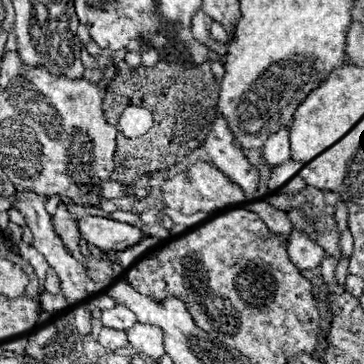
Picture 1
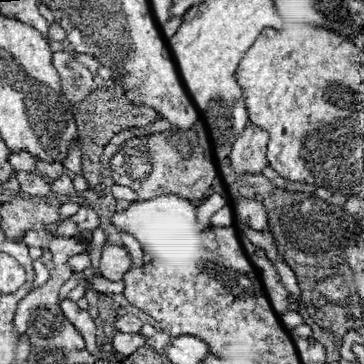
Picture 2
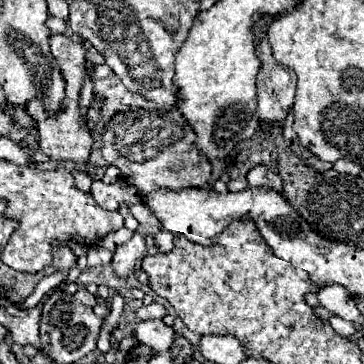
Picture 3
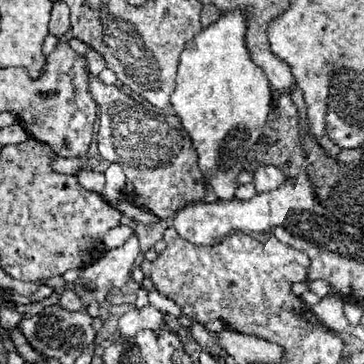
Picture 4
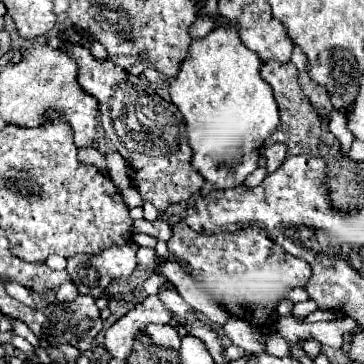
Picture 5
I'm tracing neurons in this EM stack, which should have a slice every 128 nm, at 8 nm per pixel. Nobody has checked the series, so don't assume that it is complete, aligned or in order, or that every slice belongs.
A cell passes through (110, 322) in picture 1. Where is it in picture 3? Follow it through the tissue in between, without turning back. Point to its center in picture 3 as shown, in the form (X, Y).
(154, 311)

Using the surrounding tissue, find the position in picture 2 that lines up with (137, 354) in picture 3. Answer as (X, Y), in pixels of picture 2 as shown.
(124, 363)

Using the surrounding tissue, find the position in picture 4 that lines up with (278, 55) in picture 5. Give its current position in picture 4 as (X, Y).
(274, 63)

